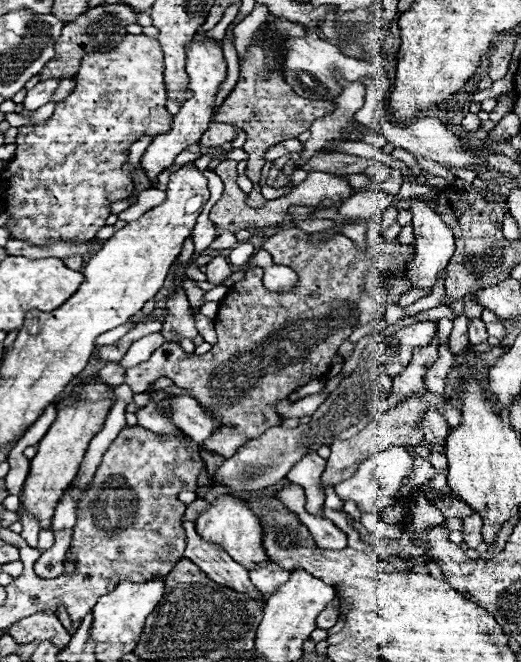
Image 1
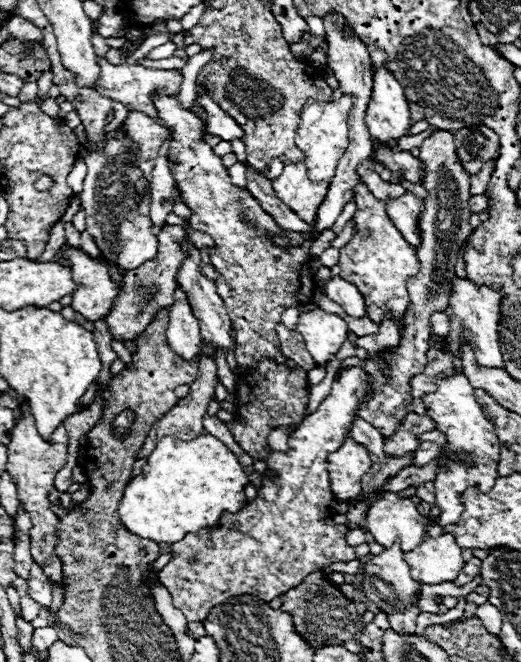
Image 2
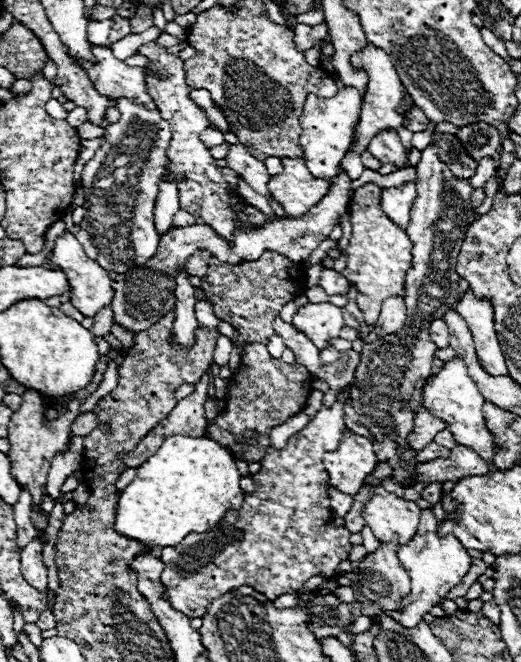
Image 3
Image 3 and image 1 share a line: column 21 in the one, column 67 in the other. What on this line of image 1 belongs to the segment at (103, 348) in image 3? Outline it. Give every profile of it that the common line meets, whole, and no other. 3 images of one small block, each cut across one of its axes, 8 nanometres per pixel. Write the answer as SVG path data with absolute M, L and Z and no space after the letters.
M88 380L82 386L76 386L72 394L78 396L80 400L70 404L56 404L58 416L50 426L50 430L46 432L46 436L38 442L38 454L30 460L30 476L26 478L24 490L20 494L26 510L40 520L42 528L48 528L58 498L76 478L90 440L102 430L106 414L112 408L112 400L110 400L112 388L106 388L96 380Z

